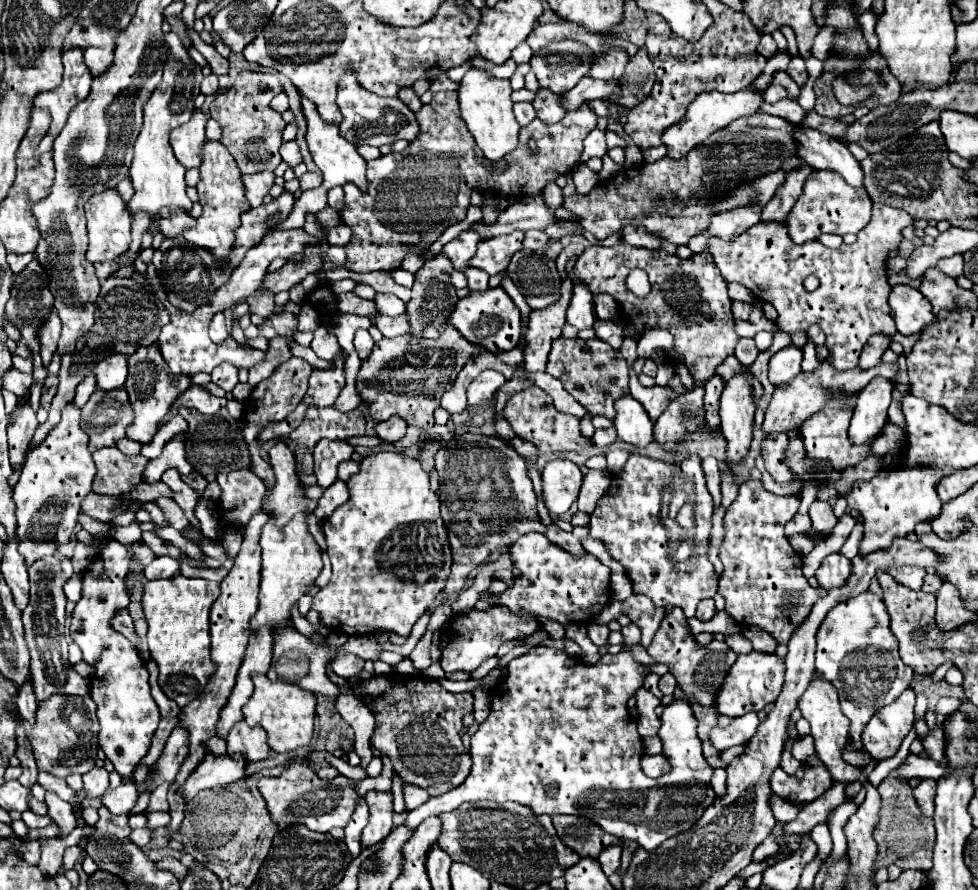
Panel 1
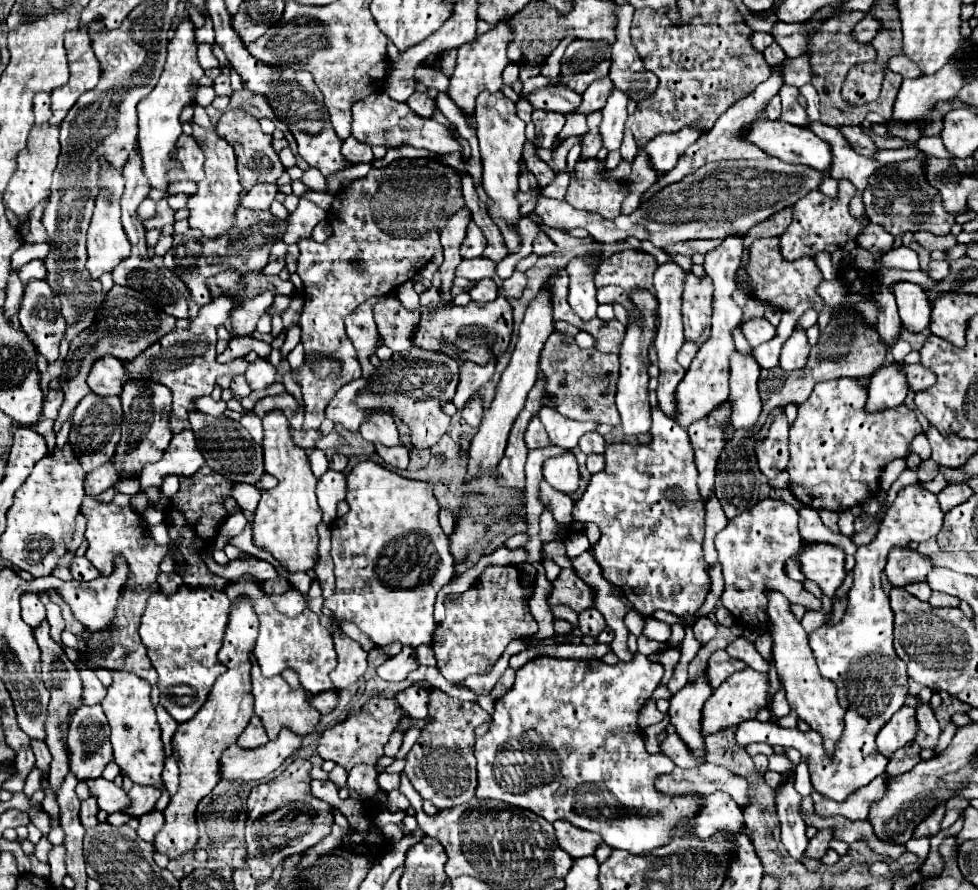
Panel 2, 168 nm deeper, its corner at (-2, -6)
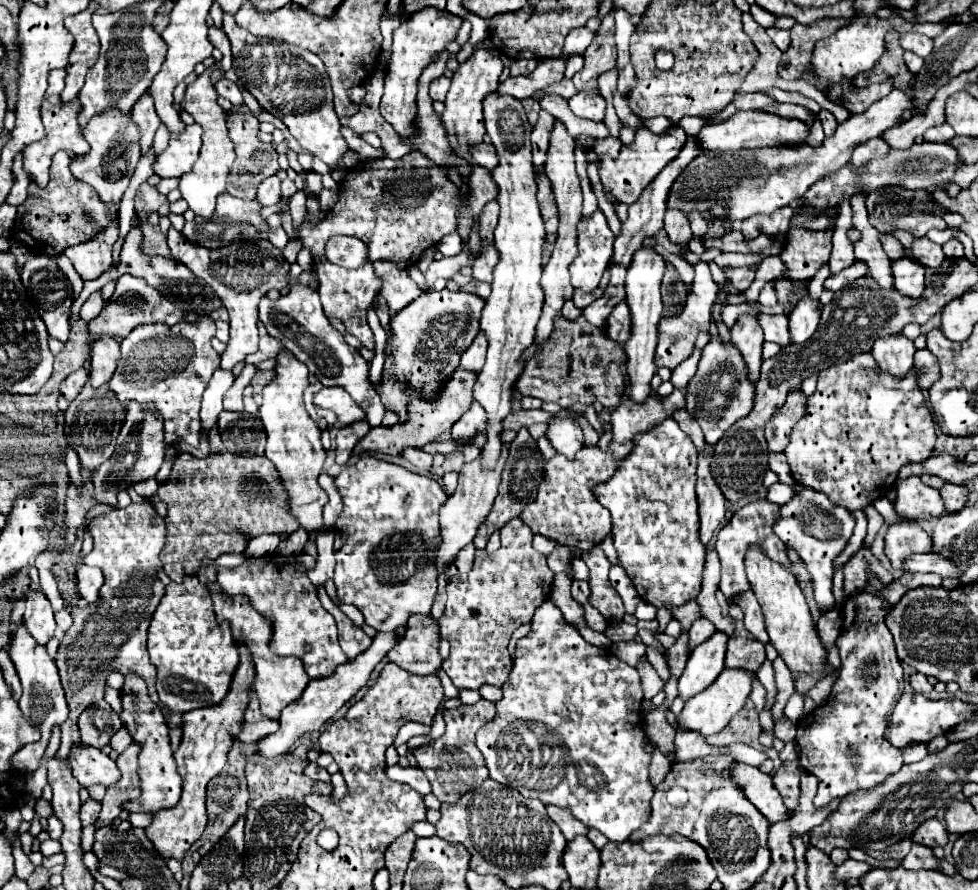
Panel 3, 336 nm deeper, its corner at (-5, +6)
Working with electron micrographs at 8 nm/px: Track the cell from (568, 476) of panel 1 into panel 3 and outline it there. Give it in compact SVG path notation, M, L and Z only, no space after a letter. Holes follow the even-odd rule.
M551 420L547 438L557 454L573 460L583 448L583 432L575 420Z

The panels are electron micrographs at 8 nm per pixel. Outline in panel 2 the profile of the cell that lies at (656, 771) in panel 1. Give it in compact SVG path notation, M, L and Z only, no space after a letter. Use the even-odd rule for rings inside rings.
M704 764L700 768L682 770L674 768L670 774L662 774L656 780L656 790L664 794L712 794L722 790L730 794L740 808L748 808L750 802L750 788L744 776L738 776L722 766Z

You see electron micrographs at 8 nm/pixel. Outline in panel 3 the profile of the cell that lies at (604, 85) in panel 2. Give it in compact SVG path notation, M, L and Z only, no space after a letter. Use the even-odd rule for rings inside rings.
M579 92L569 100L569 108L579 118L589 118L595 122L601 122L605 116L605 98L601 94L585 94Z

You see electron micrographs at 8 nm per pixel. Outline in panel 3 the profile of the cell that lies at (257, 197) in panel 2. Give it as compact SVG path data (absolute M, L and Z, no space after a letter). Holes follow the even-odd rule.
M271 176L271 178L265 178L265 182L261 182L259 190L257 190L257 200L263 204L263 206L271 206L271 204L277 204L277 200L281 198L281 188L279 188L279 178L277 176Z

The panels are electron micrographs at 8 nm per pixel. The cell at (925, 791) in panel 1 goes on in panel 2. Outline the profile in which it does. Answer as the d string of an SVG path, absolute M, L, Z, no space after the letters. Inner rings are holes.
M934 810L934 814L930 814L930 818L926 818L926 822L922 822L922 826L918 826L918 830L914 830L914 838L932 838L940 832L940 822L944 818L944 810Z

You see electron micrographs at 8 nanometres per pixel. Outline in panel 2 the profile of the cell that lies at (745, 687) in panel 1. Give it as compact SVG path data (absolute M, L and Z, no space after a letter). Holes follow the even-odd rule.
M746 668L738 674L732 674L722 686L714 690L714 694L706 700L704 710L702 710L702 736L716 734L724 728L738 726L744 720L756 718L756 712L760 708L766 708L766 696L768 696L768 676L760 674L752 668Z

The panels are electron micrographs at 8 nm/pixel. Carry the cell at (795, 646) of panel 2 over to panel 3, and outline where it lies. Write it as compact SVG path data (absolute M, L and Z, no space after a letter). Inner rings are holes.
M759 546L749 548L747 558L745 558L745 566L747 566L747 578L751 582L753 594L757 596L761 610L765 614L767 634L769 634L773 646L777 648L779 656L785 660L787 668L791 672L799 672L799 674L827 672L829 670L827 650L819 638L819 632L813 624L805 596L803 596L795 576L791 576L777 562L769 560L765 554L761 554Z

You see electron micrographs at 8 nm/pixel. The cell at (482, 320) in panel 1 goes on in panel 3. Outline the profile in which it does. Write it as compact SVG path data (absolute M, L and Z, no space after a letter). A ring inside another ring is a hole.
M425 292L421 298L405 306L401 314L391 320L393 340L387 342L387 358L383 368L383 404L387 410L395 410L401 422L407 416L407 398L401 392L401 384L409 382L417 390L425 390L427 398L433 398L441 382L451 376L459 366L459 356L471 346L473 338L479 334L479 318L485 306L483 298L467 292ZM425 338L429 340L429 350L425 350ZM397 380L397 382L387 382Z

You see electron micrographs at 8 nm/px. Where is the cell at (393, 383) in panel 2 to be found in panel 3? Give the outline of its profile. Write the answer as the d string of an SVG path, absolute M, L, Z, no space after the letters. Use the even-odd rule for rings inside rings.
M341 386L323 388L315 394L313 402L321 408L333 410L341 424L353 424L365 418L365 412L353 402L353 398L349 398L349 394L345 394L345 390L341 390Z

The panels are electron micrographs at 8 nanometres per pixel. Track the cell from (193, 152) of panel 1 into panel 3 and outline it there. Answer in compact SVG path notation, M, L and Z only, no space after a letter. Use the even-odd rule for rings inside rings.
M191 124L183 134L173 134L169 146L159 156L159 164L153 166L155 174L161 178L181 178L187 174L199 158L201 148L201 126Z

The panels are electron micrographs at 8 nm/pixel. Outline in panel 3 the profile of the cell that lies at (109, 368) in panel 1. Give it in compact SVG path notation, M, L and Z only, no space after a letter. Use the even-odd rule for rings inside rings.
M103 336L93 344L91 348L91 386L93 388L99 388L113 378L119 358L121 358L121 352L119 352L119 342L115 338Z

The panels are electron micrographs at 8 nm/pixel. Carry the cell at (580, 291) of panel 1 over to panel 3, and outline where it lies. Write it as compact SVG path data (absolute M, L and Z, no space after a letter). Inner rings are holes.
M597 210L589 218L581 218L577 232L579 254L569 266L571 284L577 290L593 292L599 286L599 280L613 256L615 234L607 226L607 220L601 210Z

